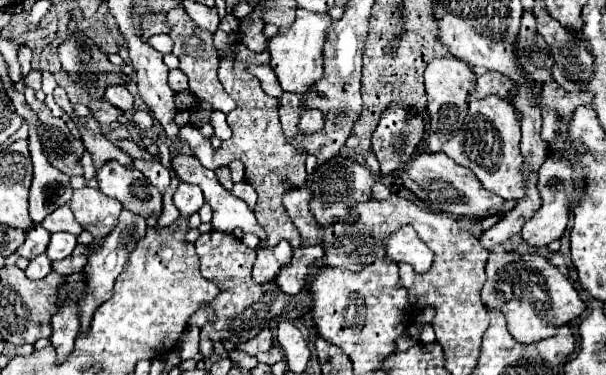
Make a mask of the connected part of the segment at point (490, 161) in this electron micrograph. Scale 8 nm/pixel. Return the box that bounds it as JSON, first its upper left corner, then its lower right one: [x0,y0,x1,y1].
[442,97,526,201]

